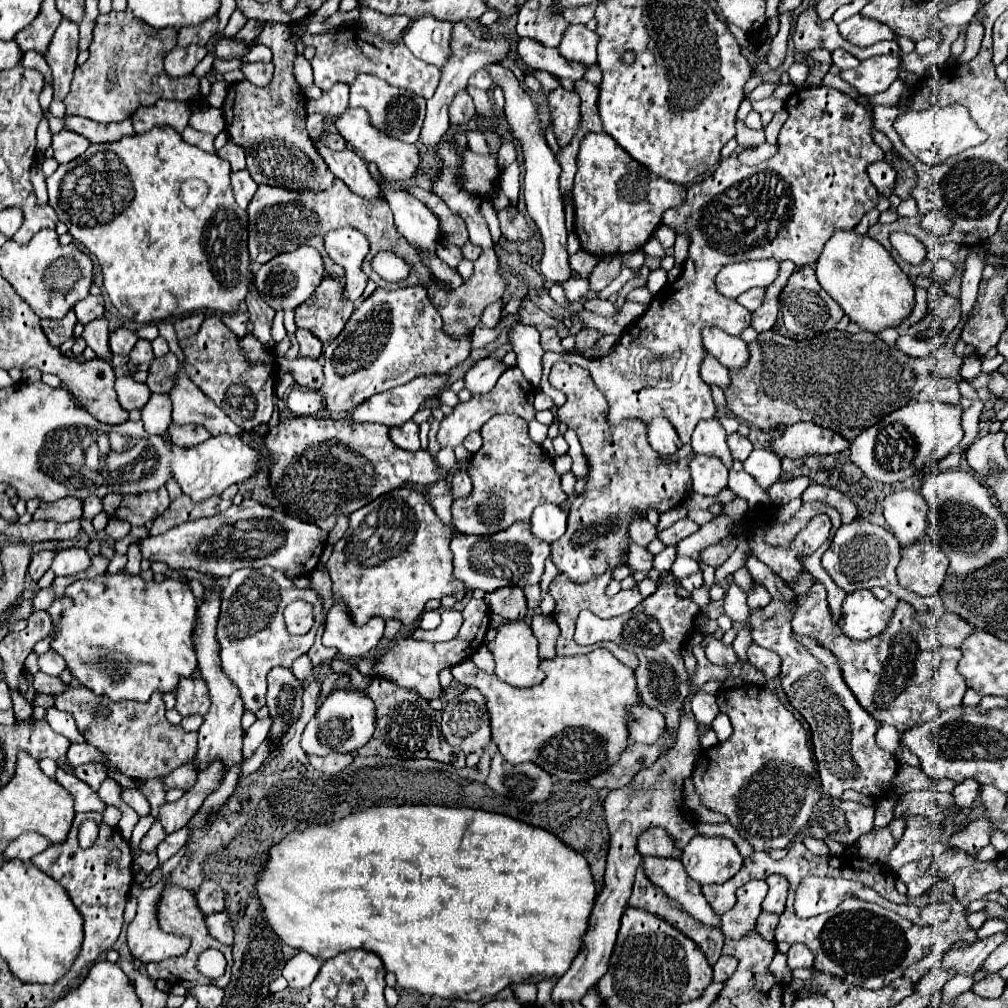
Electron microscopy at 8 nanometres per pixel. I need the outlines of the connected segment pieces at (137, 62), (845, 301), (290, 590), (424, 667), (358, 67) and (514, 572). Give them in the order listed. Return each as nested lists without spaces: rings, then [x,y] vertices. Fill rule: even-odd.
[[[113,13],[99,15],[93,31],[93,43],[89,47],[89,59],[75,67],[71,91],[63,103],[67,103],[67,115],[79,115],[101,123],[119,123],[133,115],[141,105],[149,107],[159,99],[189,101],[200,90],[199,79],[191,76],[170,78],[163,71],[165,55],[177,45],[177,31],[151,31],[143,33],[143,23],[133,15],[119,19]]]
[[[839,229],[825,243],[815,271],[821,287],[841,305],[845,315],[865,331],[877,333],[885,327],[897,327],[915,307],[913,281],[877,239],[859,235],[855,229]]]
[[[271,567],[263,569],[239,569],[229,575],[225,591],[221,593],[221,613],[217,623],[217,641],[221,645],[223,673],[237,685],[239,695],[243,699],[245,711],[257,713],[265,705],[267,691],[267,673],[273,667],[291,667],[291,663],[309,651],[315,639],[315,631],[323,623],[323,605],[317,595],[309,589],[297,589],[293,583],[281,575],[281,571],[273,571]],[[303,599],[313,605],[315,623],[309,633],[295,637],[287,631],[283,621],[283,611],[289,603]]]
[[[471,599],[463,609],[463,627],[459,635],[445,643],[429,643],[429,641],[415,641],[415,639],[401,639],[393,649],[389,649],[373,667],[371,675],[381,675],[395,681],[401,687],[413,687],[419,695],[433,701],[439,699],[443,688],[439,682],[439,672],[445,667],[453,667],[465,659],[469,659],[485,641],[485,633],[489,629],[491,617],[489,607],[483,599]]]
[[[355,25],[355,29],[353,27],[337,27],[329,33],[319,33],[319,35],[305,31],[301,35],[301,43],[305,47],[315,47],[315,57],[311,59],[311,65],[313,65],[315,85],[321,91],[329,91],[335,83],[351,85],[357,75],[369,73],[369,75],[375,75],[375,77],[395,85],[395,87],[403,87],[411,93],[423,95],[425,99],[431,99],[437,85],[439,85],[441,69],[435,65],[429,65],[425,61],[419,61],[405,45],[403,35],[407,35],[407,29],[401,33],[401,37],[397,41],[387,41],[377,33],[371,33],[371,31],[363,29],[361,25]]]
[[[425,493],[429,501],[433,503],[433,509],[443,519],[445,525],[453,527],[453,539],[451,539],[451,551],[453,551],[453,573],[457,579],[463,581],[467,589],[483,589],[485,593],[497,591],[501,587],[525,587],[539,583],[545,567],[545,559],[551,553],[551,547],[547,543],[541,543],[539,539],[533,539],[533,533],[529,531],[529,521],[513,523],[509,529],[499,531],[491,537],[477,537],[477,535],[465,535],[455,529],[451,506],[453,497],[431,497]]]

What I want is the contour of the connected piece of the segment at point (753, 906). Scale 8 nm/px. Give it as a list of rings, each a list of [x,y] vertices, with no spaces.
[[[762,879],[751,880],[737,890],[735,907],[721,915],[721,929],[727,937],[741,937],[753,929],[767,892],[768,885]]]

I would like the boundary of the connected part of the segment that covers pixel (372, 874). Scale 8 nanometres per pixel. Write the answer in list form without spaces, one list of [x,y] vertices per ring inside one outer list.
[[[389,805],[389,807],[371,807],[369,811],[359,811],[357,815],[349,815],[337,823],[331,823],[331,825],[321,825],[321,827],[309,827],[307,831],[303,833],[291,833],[287,835],[279,845],[275,845],[269,853],[269,861],[265,863],[265,869],[261,871],[259,875],[259,881],[257,881],[257,895],[259,895],[259,901],[263,905],[263,919],[269,923],[269,927],[291,947],[297,947],[301,951],[307,951],[309,955],[317,957],[317,959],[333,959],[335,955],[343,953],[343,951],[349,951],[349,949],[369,949],[371,953],[379,955],[383,965],[385,965],[385,971],[393,973],[397,977],[397,985],[405,987],[405,989],[413,989],[413,991],[419,991],[423,995],[437,995],[441,999],[447,999],[447,1001],[453,1001],[453,999],[463,999],[463,1001],[479,1001],[483,997],[495,997],[499,991],[503,991],[505,987],[513,985],[513,983],[539,983],[543,979],[559,979],[565,975],[565,971],[571,967],[573,959],[577,957],[577,953],[581,951],[583,947],[583,937],[589,929],[589,917],[591,917],[591,911],[593,911],[593,905],[595,905],[595,899],[597,899],[597,885],[595,885],[595,879],[593,879],[593,873],[589,869],[589,863],[585,859],[585,855],[577,853],[575,849],[571,849],[569,845],[565,845],[557,835],[553,835],[551,831],[543,829],[543,827],[533,827],[533,825],[527,825],[527,823],[521,823],[519,819],[513,819],[509,815],[501,815],[501,813],[491,813],[491,811],[483,811],[483,809],[461,809],[461,807],[437,807],[437,805]]]

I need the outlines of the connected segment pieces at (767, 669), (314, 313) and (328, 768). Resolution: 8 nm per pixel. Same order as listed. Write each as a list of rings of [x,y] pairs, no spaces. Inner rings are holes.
[[[751,643],[749,649],[747,649],[747,659],[749,659],[749,663],[757,671],[765,673],[765,683],[771,683],[771,681],[775,681],[779,677],[779,665],[781,665],[781,661],[779,661],[779,657],[773,651],[763,649],[763,647]]]
[[[325,277],[315,293],[295,309],[295,325],[309,329],[323,343],[333,341],[355,311],[353,303],[341,299],[341,287],[339,279]]]
[[[331,753],[331,755],[327,755],[327,757],[315,757],[315,755],[313,755],[313,757],[309,757],[309,761],[311,761],[311,765],[313,765],[315,769],[333,775],[333,773],[339,773],[339,771],[343,771],[345,767],[351,765],[353,753],[345,753],[345,755],[341,755],[341,753]]]

